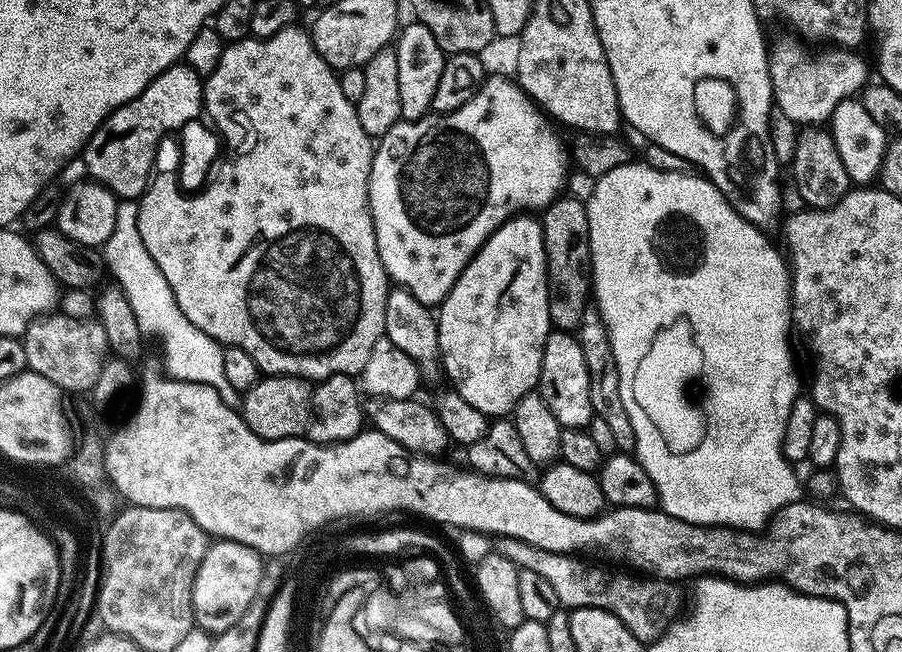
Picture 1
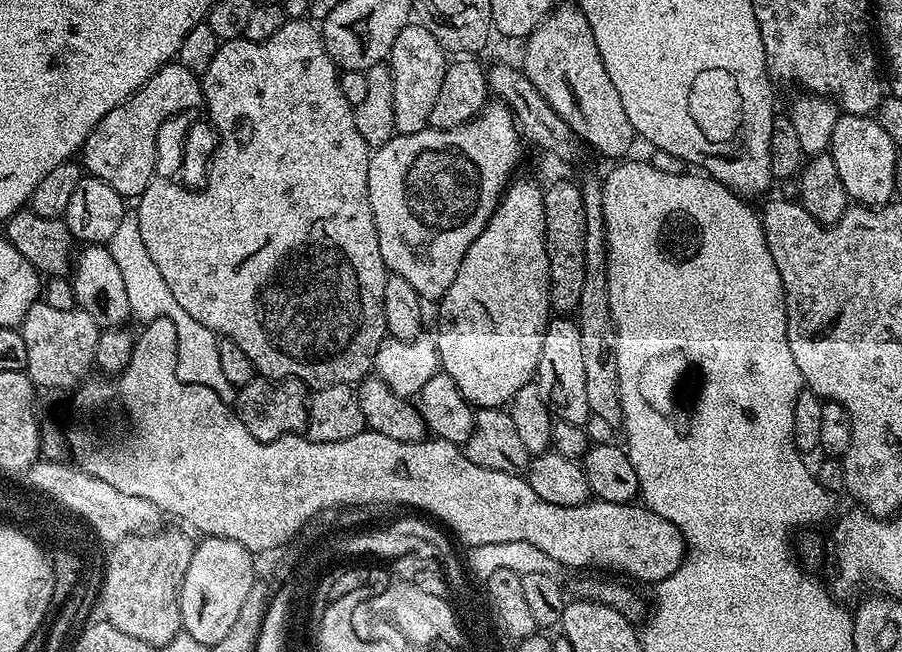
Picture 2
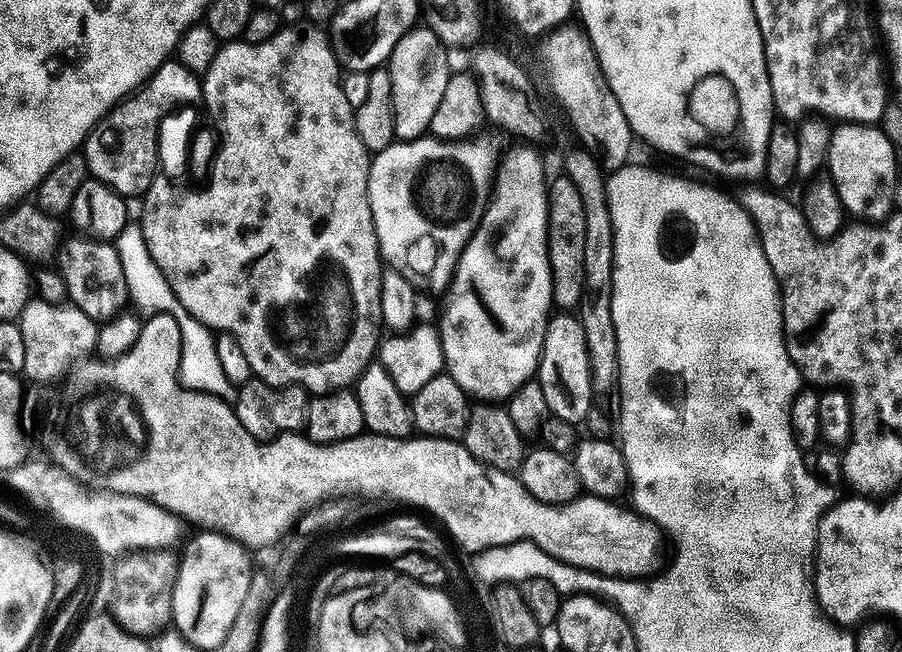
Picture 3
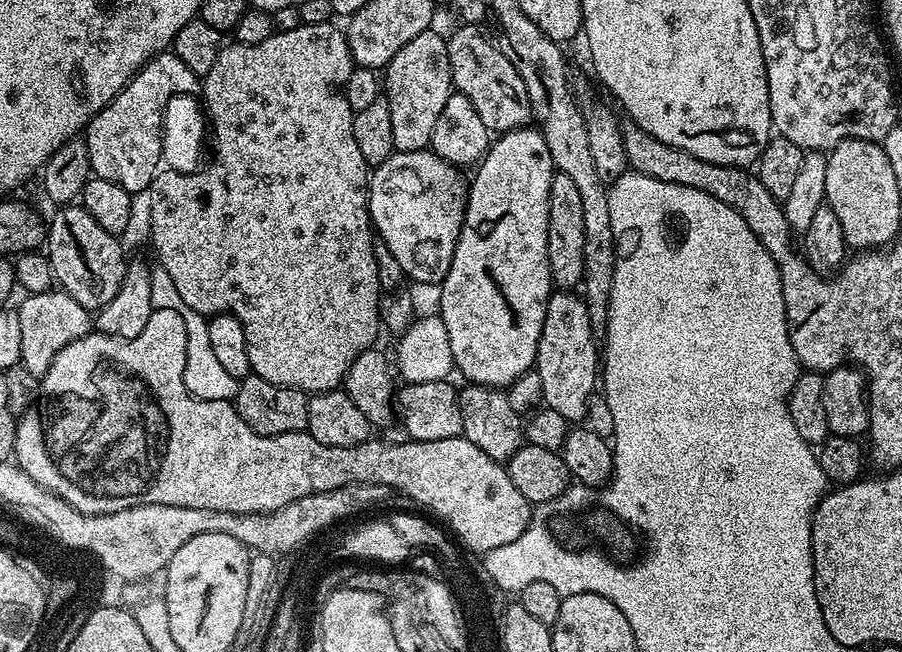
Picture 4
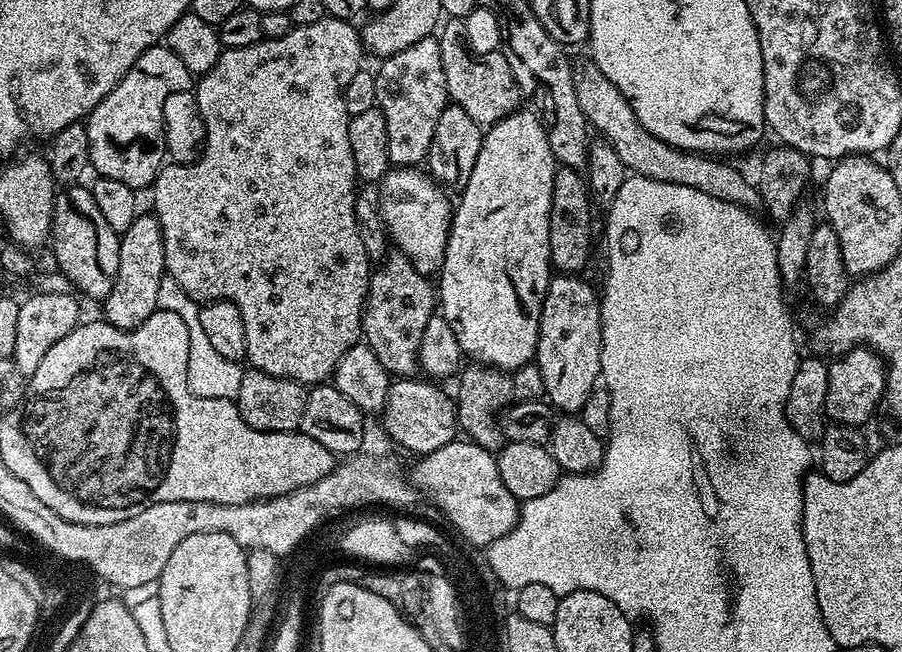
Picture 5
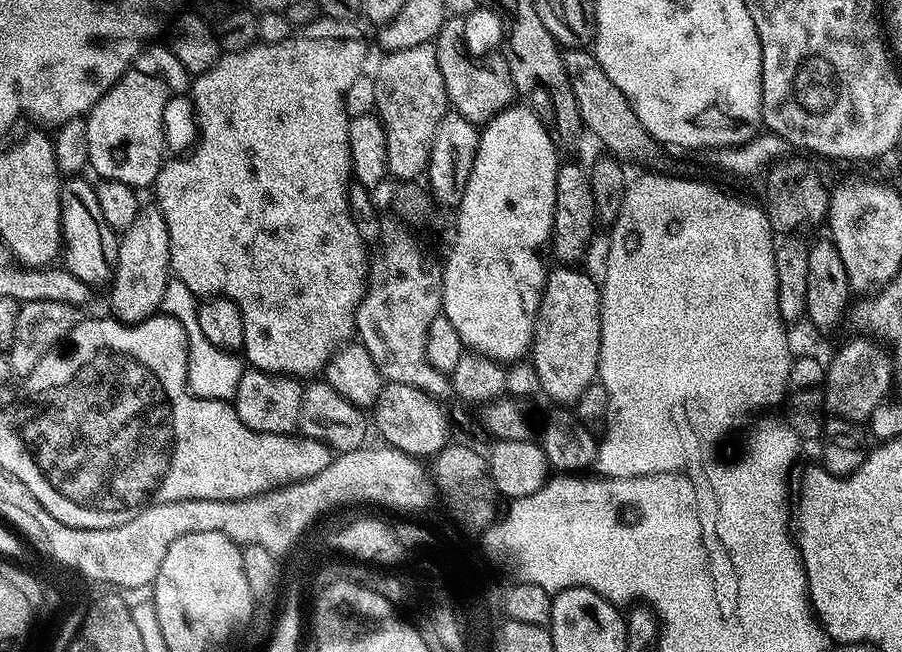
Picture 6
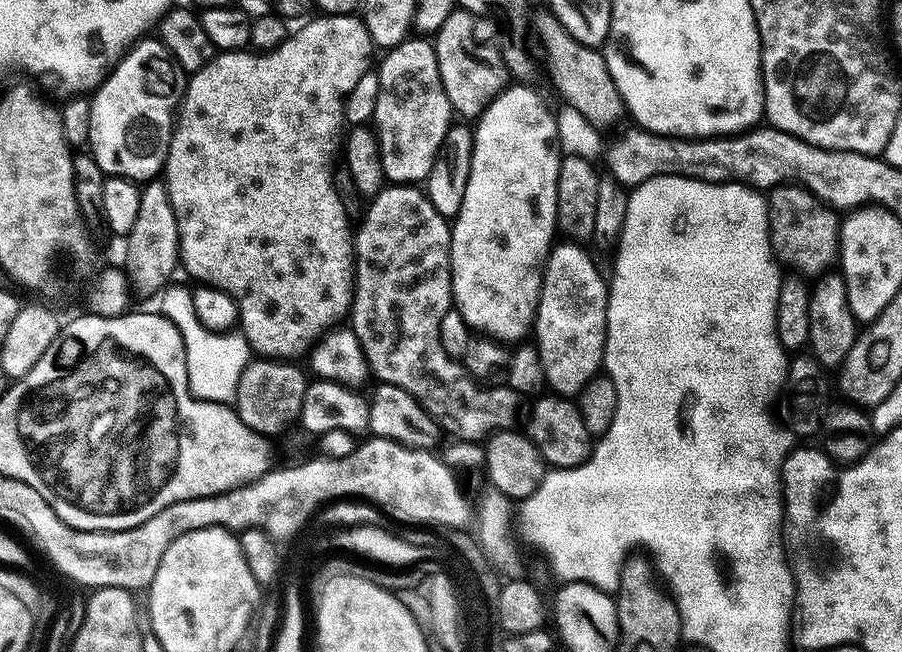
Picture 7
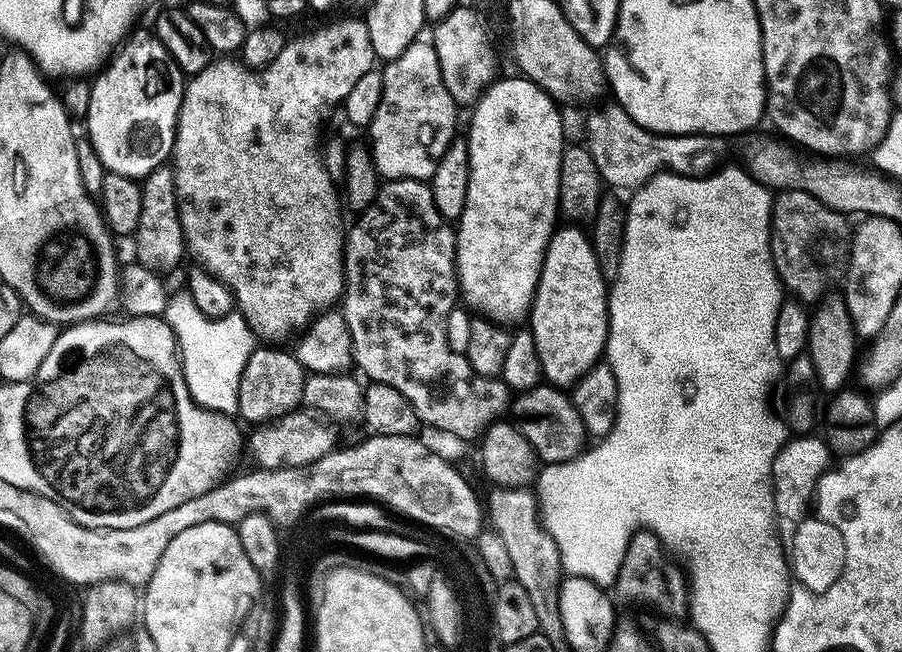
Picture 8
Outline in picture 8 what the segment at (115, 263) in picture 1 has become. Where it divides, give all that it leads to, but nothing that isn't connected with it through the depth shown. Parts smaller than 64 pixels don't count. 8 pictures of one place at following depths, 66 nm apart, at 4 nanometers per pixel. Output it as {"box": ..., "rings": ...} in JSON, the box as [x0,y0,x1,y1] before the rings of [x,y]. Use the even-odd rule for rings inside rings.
{"box":[162,290,258,417],"rings":[[[186,290],[169,295],[168,305],[162,319],[172,327],[176,336],[180,368],[192,401],[211,412],[222,412],[225,416],[235,417],[238,413],[238,386],[242,382],[242,370],[258,341],[248,328],[244,315],[233,310],[226,316],[211,320],[194,306],[194,298]]]}

